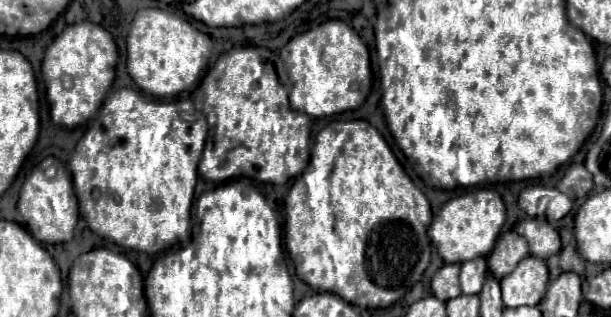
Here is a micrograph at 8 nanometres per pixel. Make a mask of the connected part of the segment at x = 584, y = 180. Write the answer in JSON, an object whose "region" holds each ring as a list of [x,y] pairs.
{"region":[[[570,164],[556,188],[568,194],[570,198],[582,198],[592,190],[592,186],[594,186],[592,174],[584,168],[584,164]]]}

